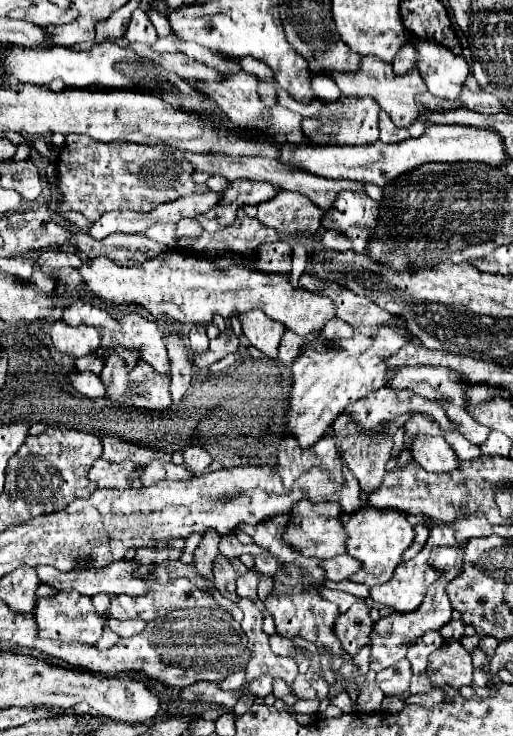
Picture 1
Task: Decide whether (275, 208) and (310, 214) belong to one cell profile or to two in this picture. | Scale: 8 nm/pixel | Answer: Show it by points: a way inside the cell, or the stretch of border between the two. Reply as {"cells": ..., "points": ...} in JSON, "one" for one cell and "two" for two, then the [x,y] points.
{"cells":"one","points":[[295,198]]}

